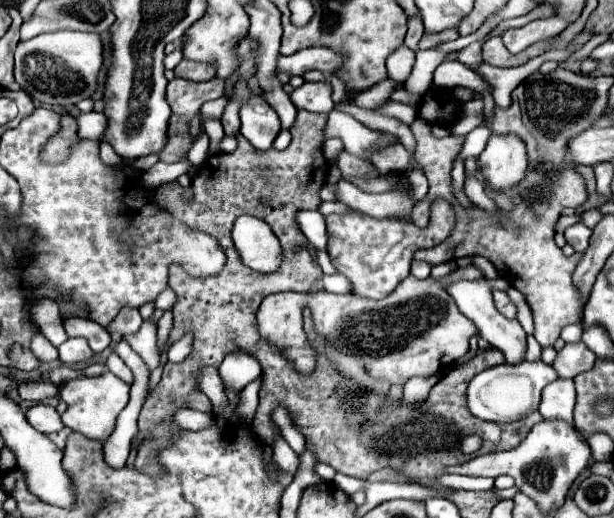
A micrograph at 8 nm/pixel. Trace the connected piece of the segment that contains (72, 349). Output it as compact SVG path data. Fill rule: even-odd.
M82 337L64 341L58 347L58 353L62 363L86 363L92 357L92 349L88 347L88 341Z

